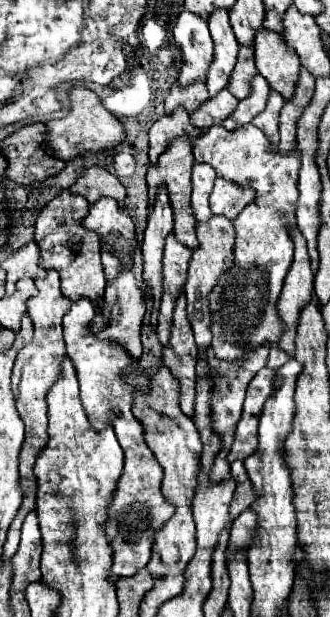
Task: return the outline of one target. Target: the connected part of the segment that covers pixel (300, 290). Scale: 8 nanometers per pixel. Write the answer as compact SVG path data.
M294 227L290 235L294 241L294 263L288 271L278 301L280 317L288 321L288 333L284 333L284 341L280 341L280 345L284 345L288 353L292 353L292 337L296 335L296 313L300 313L300 309L312 299L312 289L314 289L314 269L310 267L306 239L298 231L298 227Z

